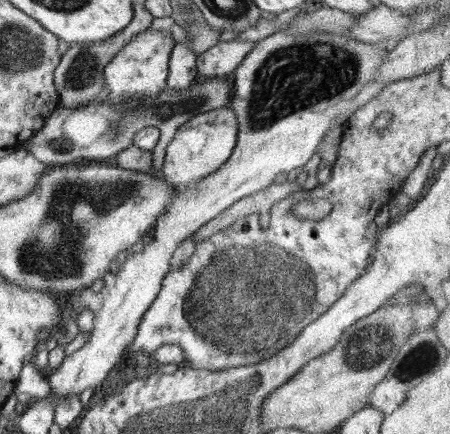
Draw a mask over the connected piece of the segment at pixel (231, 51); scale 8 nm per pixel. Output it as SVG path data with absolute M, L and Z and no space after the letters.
M234 39L220 41L197 56L199 79L230 77L242 59L254 48L255 42Z

